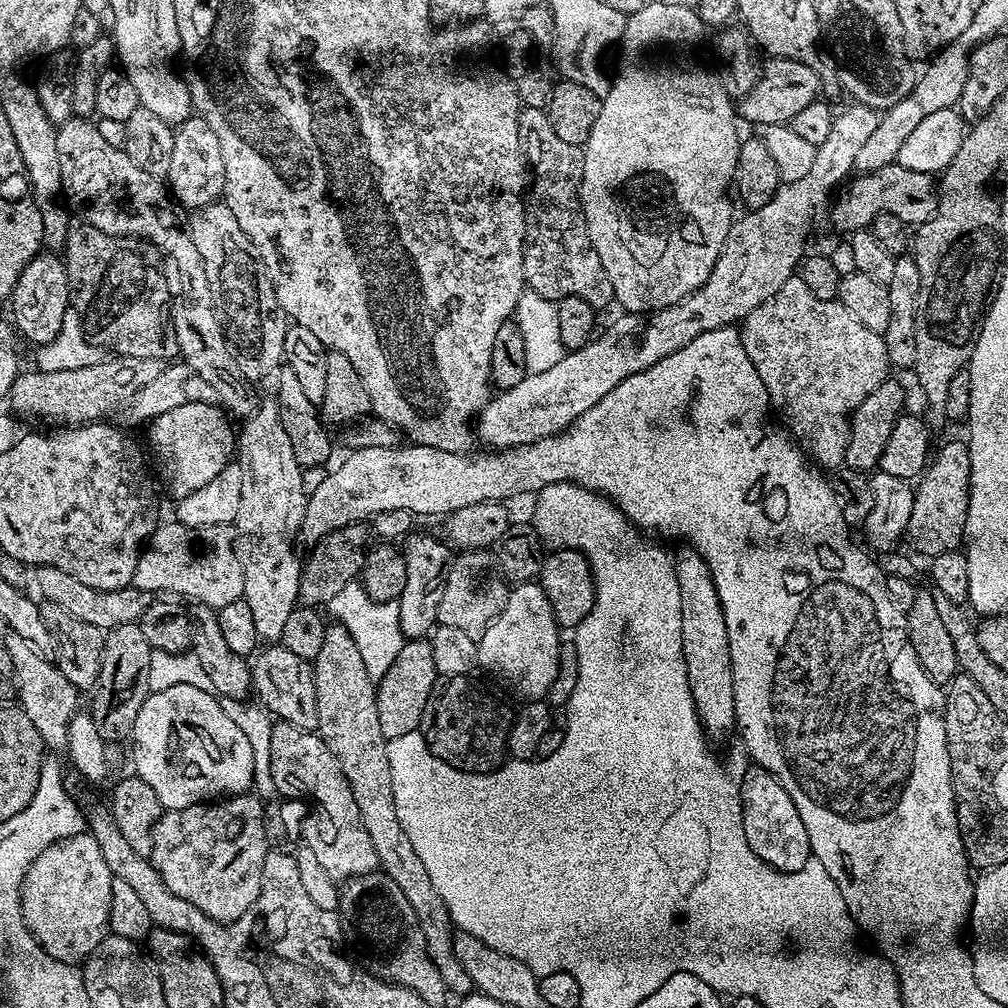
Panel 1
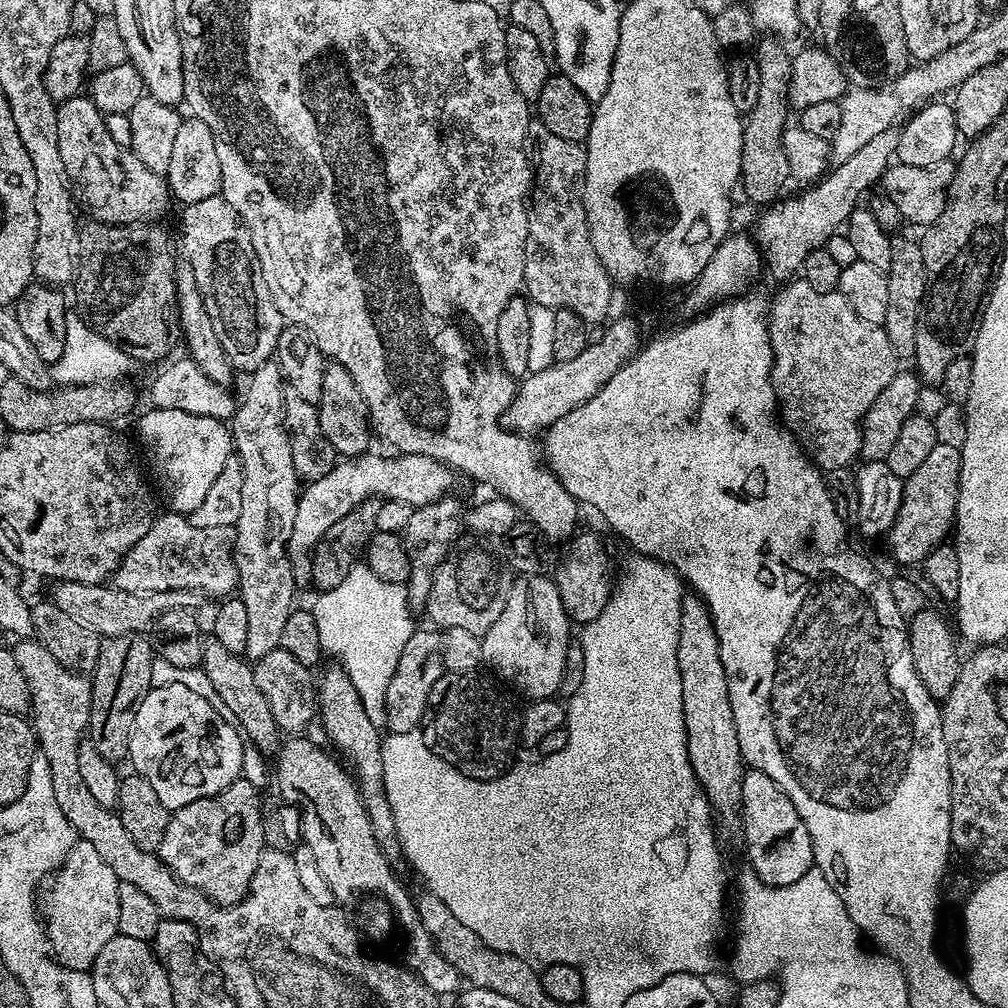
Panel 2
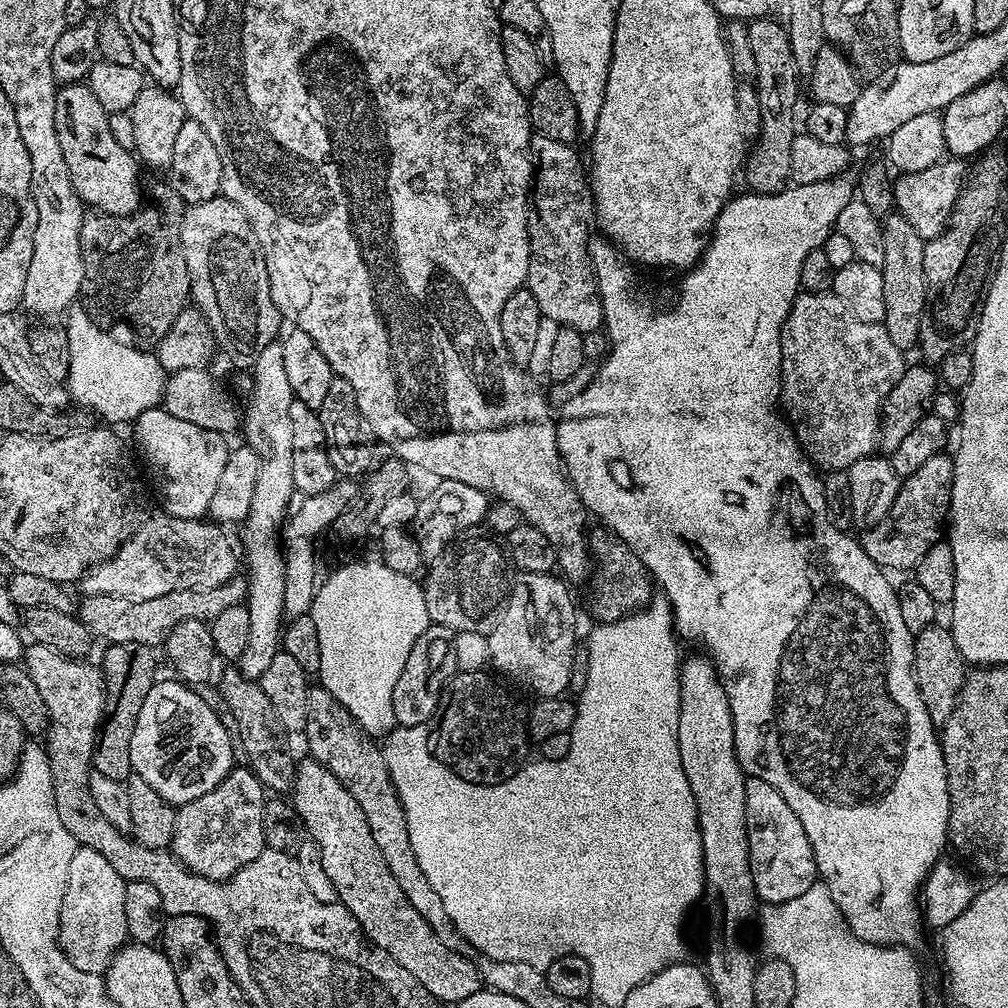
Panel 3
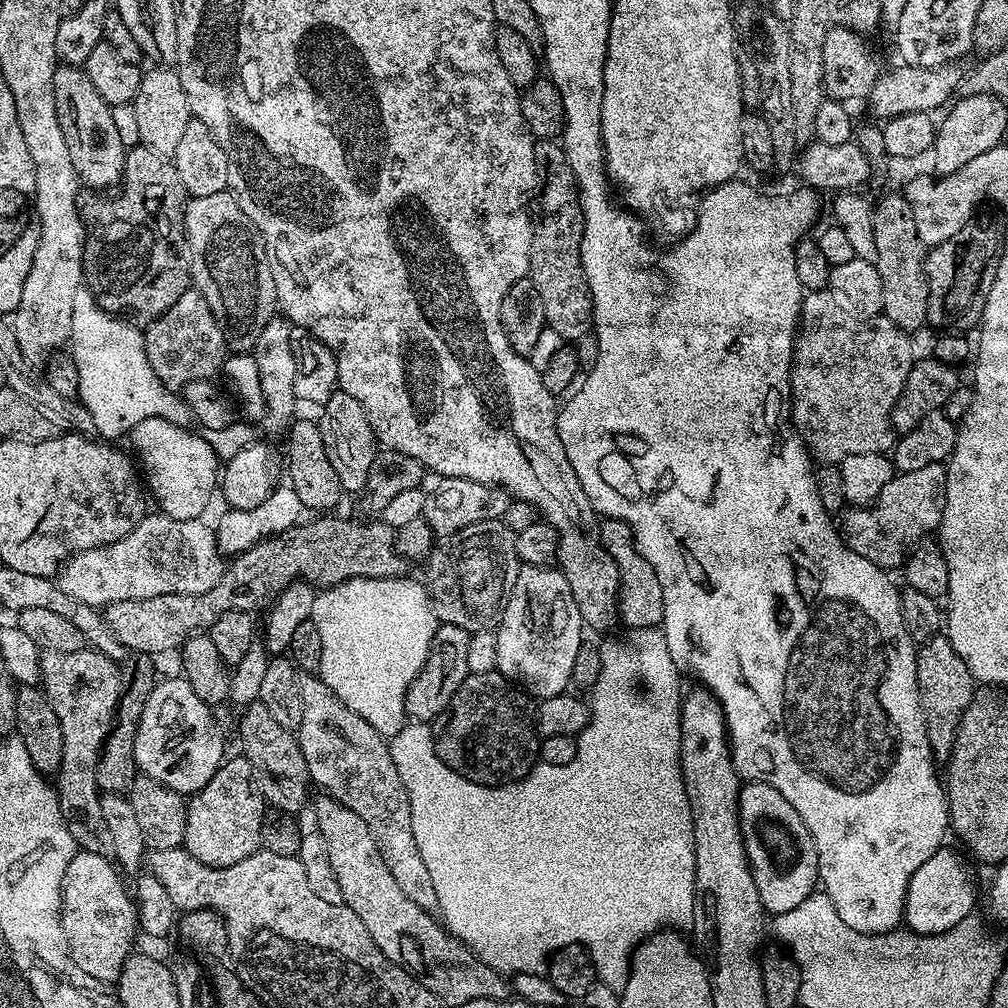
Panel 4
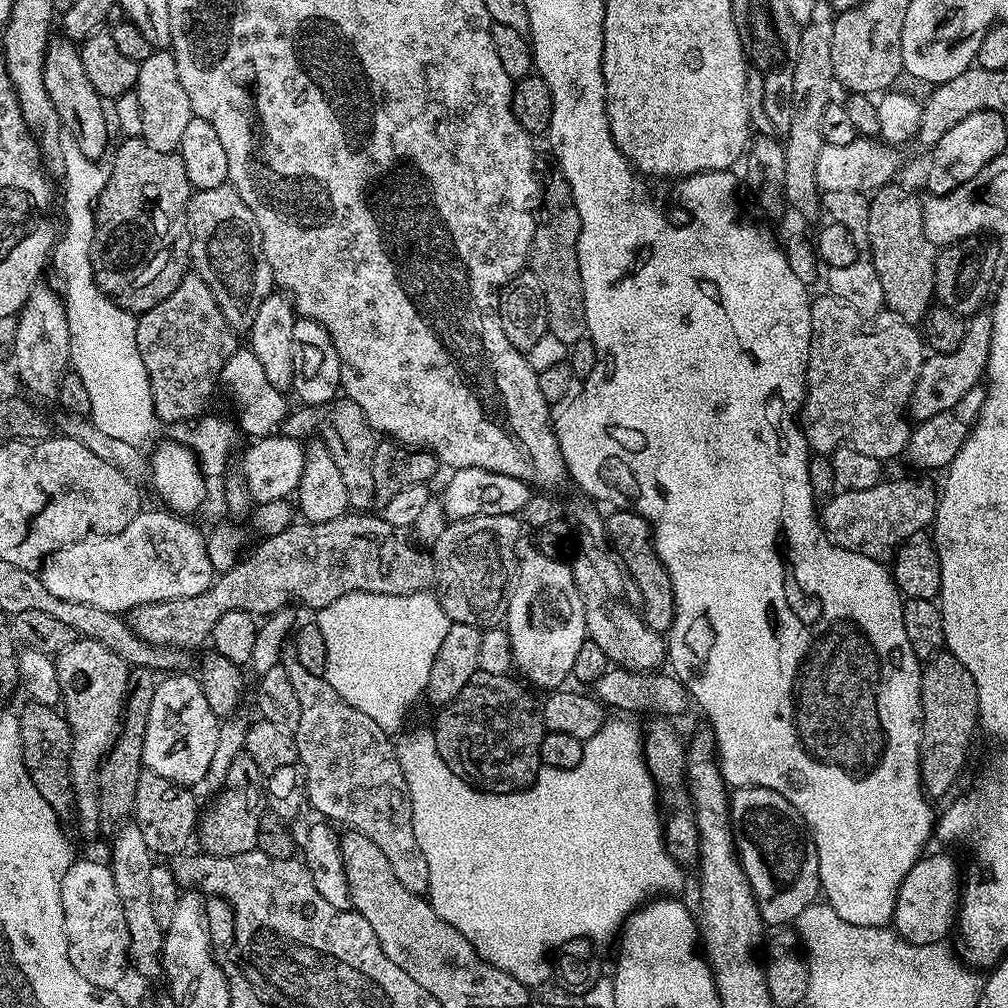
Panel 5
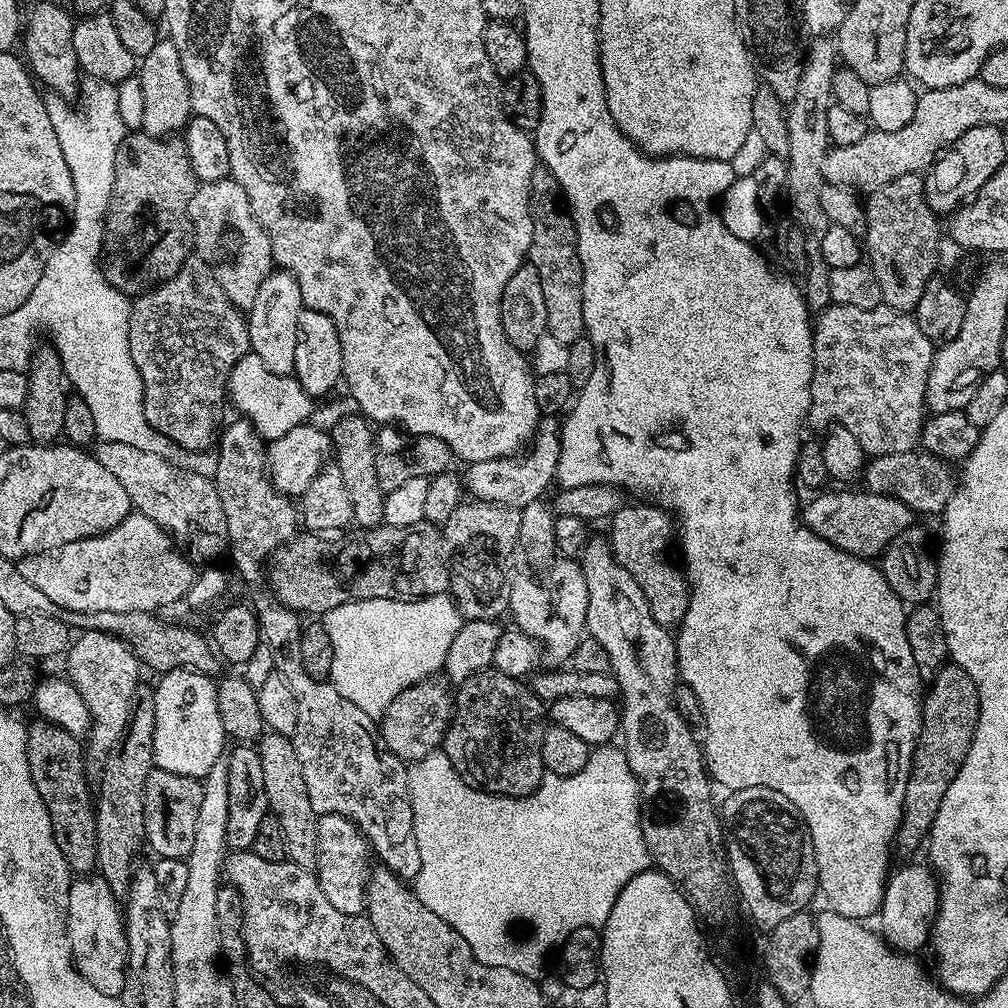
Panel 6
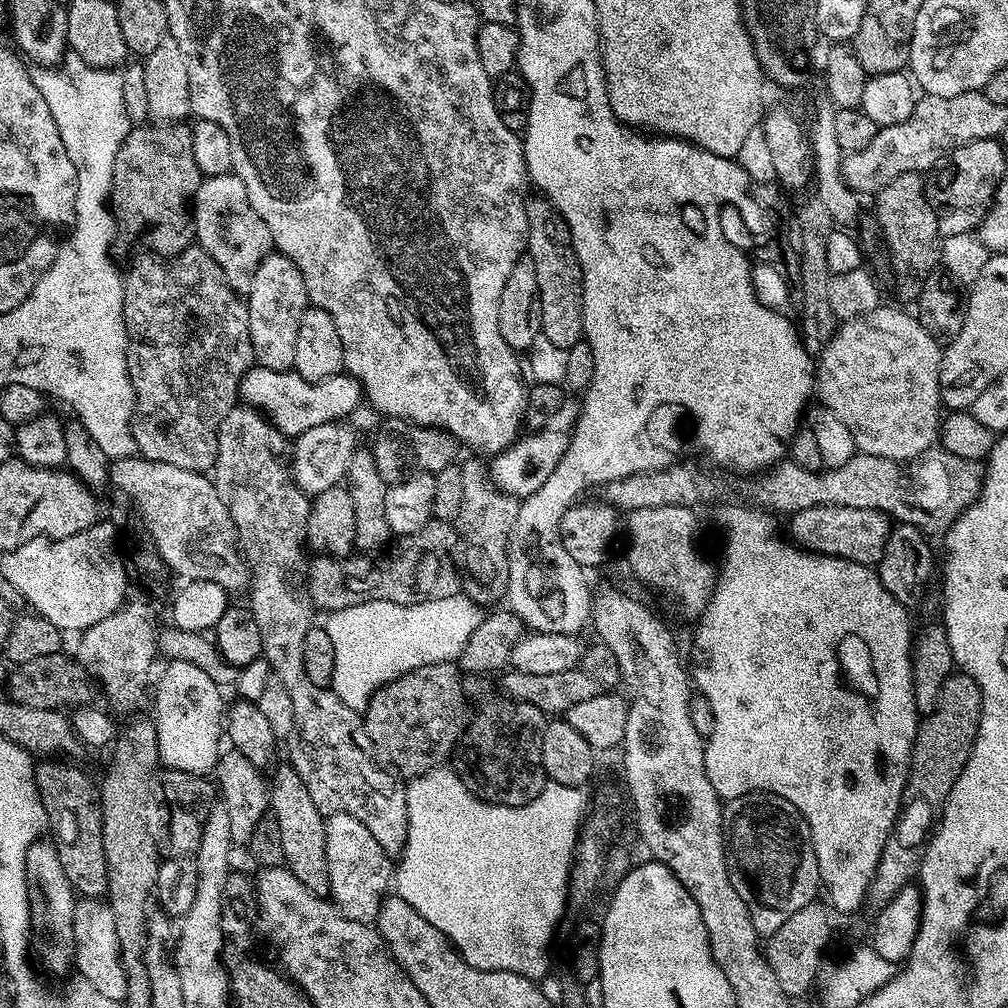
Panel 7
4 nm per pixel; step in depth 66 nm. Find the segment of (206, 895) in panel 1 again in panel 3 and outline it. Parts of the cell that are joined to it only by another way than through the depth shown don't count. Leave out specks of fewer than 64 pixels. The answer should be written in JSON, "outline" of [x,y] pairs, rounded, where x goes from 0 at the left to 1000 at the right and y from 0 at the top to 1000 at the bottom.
{"outline":[[[245,760],[231,761],[230,766],[208,788],[200,788],[200,792],[192,792],[192,796],[185,796],[175,802],[173,815],[173,831],[169,844],[176,853],[180,853],[192,867],[203,869],[209,873],[226,873],[233,865],[240,863],[246,855],[252,855],[256,847],[260,847],[264,840],[262,824],[260,823],[260,808],[264,783]]]}

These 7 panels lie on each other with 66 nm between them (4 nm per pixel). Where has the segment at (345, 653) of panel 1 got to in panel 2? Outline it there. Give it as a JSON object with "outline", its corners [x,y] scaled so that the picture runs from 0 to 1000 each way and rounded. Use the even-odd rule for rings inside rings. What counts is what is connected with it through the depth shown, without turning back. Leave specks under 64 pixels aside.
{"outline":[[[332,661],[315,675],[315,714],[321,717],[321,726],[333,737],[332,745],[343,755],[348,769],[357,786],[357,795],[367,812],[367,823],[386,854],[396,854],[399,849],[397,832],[393,830],[391,804],[387,804],[385,789],[381,783],[379,768],[379,744],[377,735],[379,726],[363,710],[355,685],[348,679],[344,668],[337,661]],[[337,746],[338,747],[337,747]],[[341,750],[342,751],[341,751]],[[345,753],[345,754],[344,754]]]}

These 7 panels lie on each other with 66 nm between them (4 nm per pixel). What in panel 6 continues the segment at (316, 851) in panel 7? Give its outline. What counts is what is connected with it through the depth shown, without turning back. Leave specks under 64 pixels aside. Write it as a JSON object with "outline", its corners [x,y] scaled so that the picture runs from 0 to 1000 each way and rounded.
{"outline":[[[263,725],[256,735],[260,752],[260,776],[264,776],[264,792],[269,809],[276,812],[280,827],[286,836],[285,852],[291,857],[309,862],[315,847],[315,807],[308,800],[308,788],[304,788],[304,776],[300,773],[300,760],[296,748],[292,748],[289,733],[275,726]]]}

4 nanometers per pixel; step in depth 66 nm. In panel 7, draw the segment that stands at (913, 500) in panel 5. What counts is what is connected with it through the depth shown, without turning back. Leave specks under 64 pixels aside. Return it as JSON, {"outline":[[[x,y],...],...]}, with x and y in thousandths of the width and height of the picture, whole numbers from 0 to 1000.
{"outline":[[[820,500],[819,502],[804,502],[800,506],[792,506],[791,508],[785,509],[784,515],[786,516],[782,520],[782,528],[781,531],[785,533],[787,537],[793,543],[803,547],[803,548],[812,548],[814,552],[830,552],[831,554],[835,554],[836,556],[842,556],[843,558],[851,558],[852,560],[859,560],[862,562],[872,561],[873,551],[875,550],[875,546],[877,545],[877,539],[881,536],[881,529],[883,527],[883,514],[877,508],[872,508],[871,506],[867,506],[866,504],[856,504],[855,502],[831,502],[828,504],[825,500]]]}

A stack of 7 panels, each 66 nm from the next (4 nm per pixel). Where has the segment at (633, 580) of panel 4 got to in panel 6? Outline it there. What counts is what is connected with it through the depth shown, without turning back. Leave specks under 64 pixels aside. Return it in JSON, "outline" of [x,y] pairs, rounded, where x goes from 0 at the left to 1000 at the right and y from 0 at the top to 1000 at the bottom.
{"outline":[[[623,498],[605,514],[605,539],[611,556],[625,565],[633,581],[641,589],[649,617],[664,625],[674,624],[681,613],[685,580],[674,563],[663,557],[663,539],[669,536],[669,516],[660,505],[647,498]]]}

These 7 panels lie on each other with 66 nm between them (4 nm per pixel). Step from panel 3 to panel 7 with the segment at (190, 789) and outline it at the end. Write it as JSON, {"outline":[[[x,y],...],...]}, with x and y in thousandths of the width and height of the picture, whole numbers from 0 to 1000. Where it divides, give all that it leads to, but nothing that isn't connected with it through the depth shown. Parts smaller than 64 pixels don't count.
{"outline":[[[172,655],[166,662],[160,669],[159,676],[156,679],[154,676],[153,679],[153,717],[159,749],[167,762],[202,770],[213,763],[218,734],[220,738],[220,715],[224,710],[224,697],[222,698],[222,690],[218,688],[221,687],[219,680],[214,679],[208,669],[196,665],[196,661],[188,661],[188,657]]]}

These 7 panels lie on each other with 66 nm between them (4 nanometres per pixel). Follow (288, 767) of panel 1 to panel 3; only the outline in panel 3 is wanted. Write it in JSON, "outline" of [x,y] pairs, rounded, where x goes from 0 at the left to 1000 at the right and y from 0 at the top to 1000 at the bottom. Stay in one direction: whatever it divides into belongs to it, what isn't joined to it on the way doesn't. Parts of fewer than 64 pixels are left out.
{"outline":[[[309,752],[295,757],[289,785],[294,786],[294,791],[289,791],[288,797],[294,803],[297,816],[319,847],[319,860],[327,875],[331,875],[334,894],[351,907],[366,933],[383,942],[395,958],[407,962],[438,997],[455,998],[458,990],[477,983],[475,959],[467,956],[463,947],[446,943],[438,931],[427,923],[427,915],[423,915],[423,911],[407,899],[403,887],[395,883],[395,875],[391,875],[391,867],[387,867],[387,859],[383,859],[383,851],[379,851],[379,843],[375,843],[375,835],[371,835],[371,827],[367,827],[367,815],[363,815],[359,800],[351,796],[351,788],[347,788],[323,760]]]}

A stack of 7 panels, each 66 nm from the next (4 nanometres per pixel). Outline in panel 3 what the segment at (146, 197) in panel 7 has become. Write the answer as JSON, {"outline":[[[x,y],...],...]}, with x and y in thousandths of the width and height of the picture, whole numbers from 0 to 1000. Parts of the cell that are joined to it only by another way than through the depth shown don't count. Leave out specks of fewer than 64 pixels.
{"outline":[[[166,182],[159,183],[155,187],[155,199],[148,204],[140,204],[136,210],[130,214],[104,214],[102,212],[84,213],[81,220],[81,232],[79,233],[79,251],[81,252],[81,260],[83,261],[83,283],[79,286],[79,294],[81,295],[82,309],[87,311],[87,316],[94,317],[100,323],[112,323],[118,317],[124,317],[127,321],[132,321],[135,325],[140,325],[143,329],[148,329],[152,335],[158,335],[165,331],[165,327],[169,327],[169,323],[173,321],[173,315],[177,315],[177,312],[188,301],[190,293],[190,285],[188,284],[188,272],[185,268],[185,256],[181,248],[181,240],[179,239],[179,229],[181,228],[181,216],[183,215],[184,201],[180,198],[179,193],[175,191]]]}

